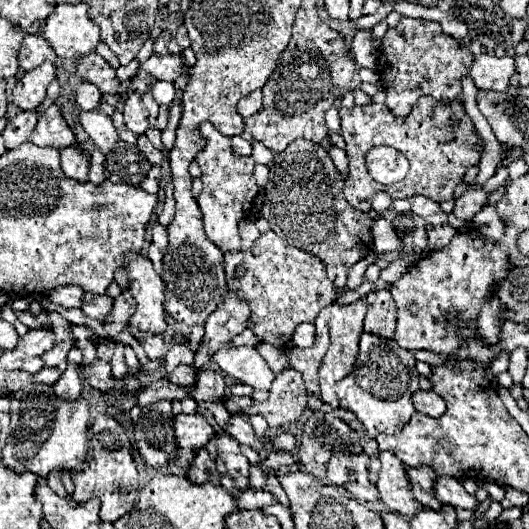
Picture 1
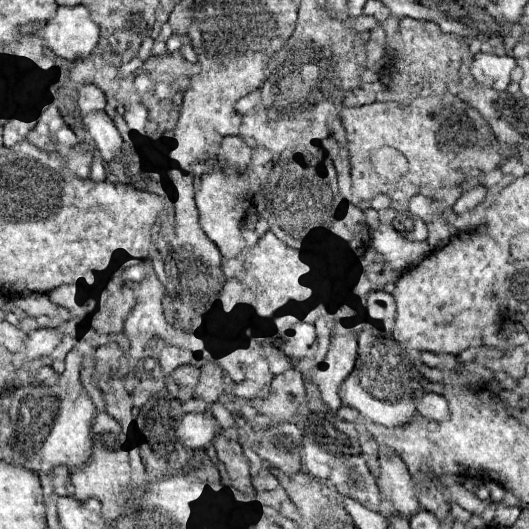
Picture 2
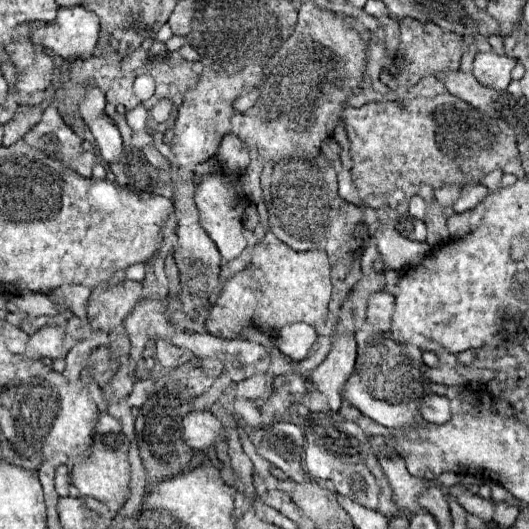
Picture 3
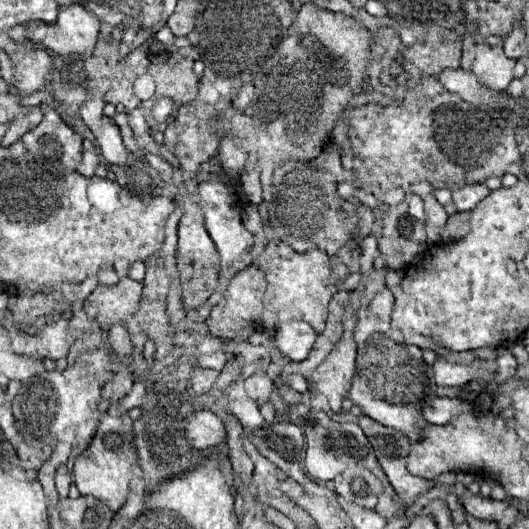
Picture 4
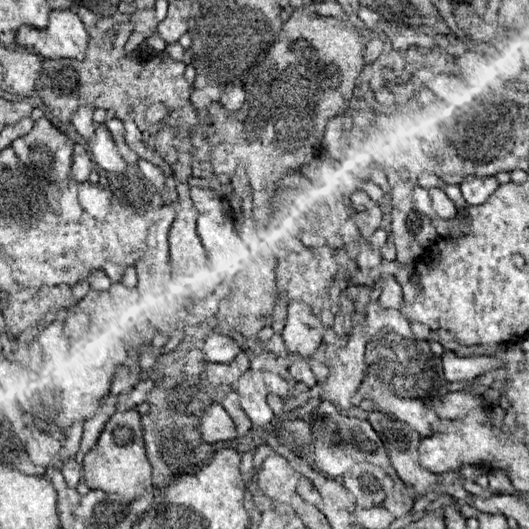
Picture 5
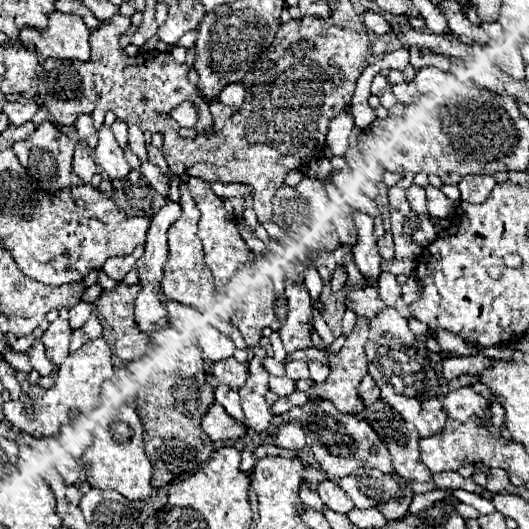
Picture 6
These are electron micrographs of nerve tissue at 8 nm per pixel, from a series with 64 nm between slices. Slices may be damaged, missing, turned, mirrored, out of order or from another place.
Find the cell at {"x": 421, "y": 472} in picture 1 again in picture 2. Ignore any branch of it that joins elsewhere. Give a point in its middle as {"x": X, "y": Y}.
{"x": 430, "y": 494}

